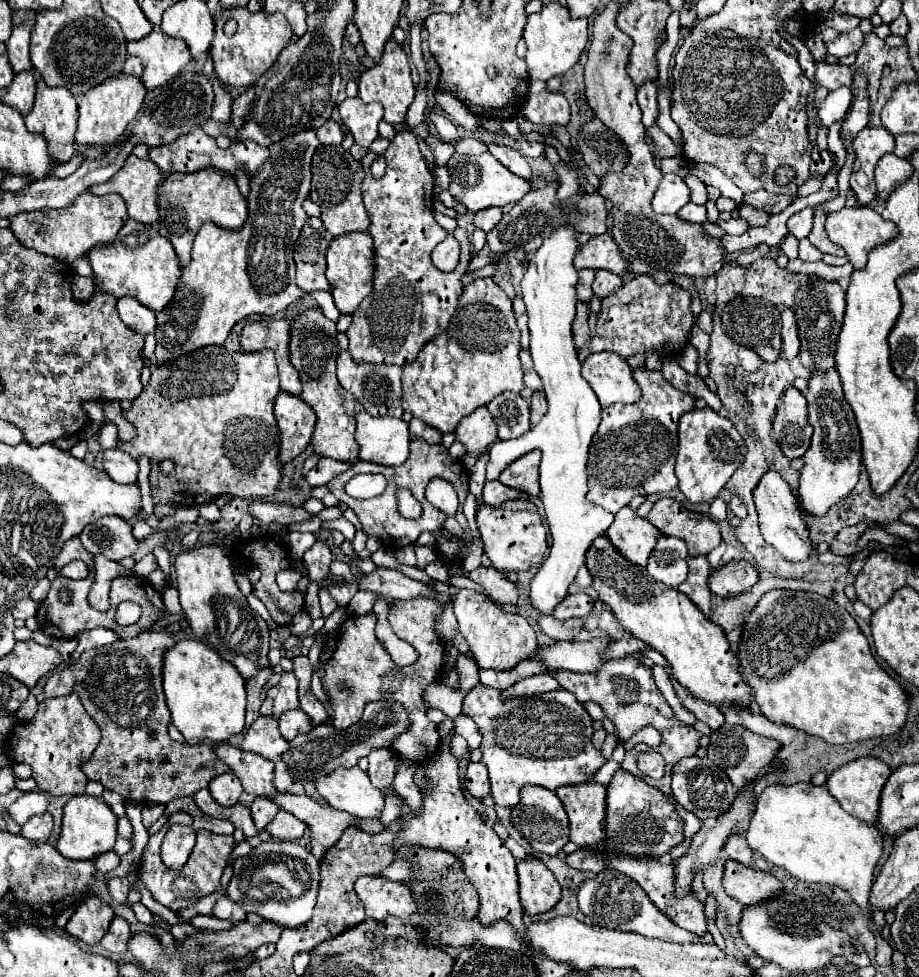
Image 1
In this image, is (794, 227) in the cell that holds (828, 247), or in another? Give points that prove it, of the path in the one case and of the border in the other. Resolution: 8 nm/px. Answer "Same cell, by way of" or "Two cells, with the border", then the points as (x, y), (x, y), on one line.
Two cells, with the border (807, 238), (807, 236), (811, 233), (813, 227), (815, 208)

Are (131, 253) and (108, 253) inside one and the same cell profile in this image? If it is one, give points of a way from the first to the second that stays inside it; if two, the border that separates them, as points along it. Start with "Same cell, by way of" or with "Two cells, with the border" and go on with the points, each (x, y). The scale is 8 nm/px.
Same cell, by way of (118, 261)

